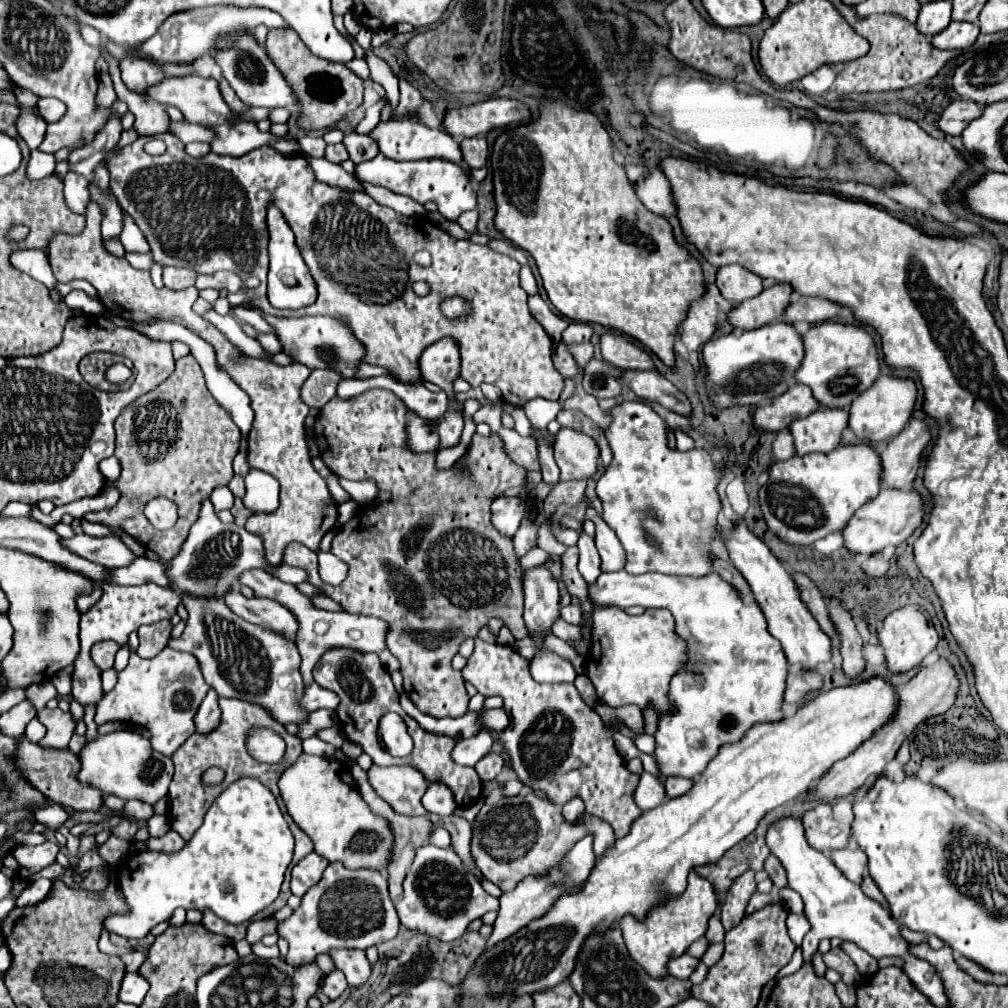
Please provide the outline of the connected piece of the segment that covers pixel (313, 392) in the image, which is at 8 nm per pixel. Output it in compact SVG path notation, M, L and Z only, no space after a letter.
M315 368L307 382L303 384L303 402L311 408L323 408L333 396L339 384L339 372L329 372L327 368Z

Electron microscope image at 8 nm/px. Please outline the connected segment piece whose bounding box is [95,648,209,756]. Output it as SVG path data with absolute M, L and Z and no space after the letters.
M163 648L155 658L147 660L131 654L127 668L119 672L115 688L97 704L95 722L101 726L105 722L119 720L143 726L151 732L151 746L157 752L171 756L195 732L193 716L207 690L209 684L203 680L195 656L187 656L171 648Z

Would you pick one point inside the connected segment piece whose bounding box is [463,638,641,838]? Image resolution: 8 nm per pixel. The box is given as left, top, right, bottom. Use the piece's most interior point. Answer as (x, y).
(552, 732)

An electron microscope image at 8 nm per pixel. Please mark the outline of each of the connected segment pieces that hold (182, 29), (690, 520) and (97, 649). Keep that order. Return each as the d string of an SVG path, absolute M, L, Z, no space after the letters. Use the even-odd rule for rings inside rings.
M209 6L209 8L197 8L187 12L175 12L171 14L157 30L155 36L151 36L147 42L143 42L137 52L147 54L159 62L193 62L201 54L211 54L213 48L227 46L227 42L217 42L219 36L229 34L233 30L249 30L253 32L255 26L265 24L267 28L283 28L285 20L267 8L237 8L237 6Z
M621 402L609 412L611 424L605 428L605 438L613 452L613 462L605 468L605 474L597 482L597 496L603 502L603 520L615 530L621 546L627 554L625 570L629 574L663 572L663 574L685 574L703 576L711 570L711 540L717 536L717 514L721 510L717 496L717 482L721 478L713 456L706 450L694 448L689 452L671 450L667 446L667 422L645 402ZM647 508L657 512L657 520L647 514ZM645 532L653 534L661 548L655 550L647 544Z
M99 642L93 646L91 650L91 656L93 656L93 662L101 668L101 670L107 670L113 666L113 658L117 654L117 644L115 642Z

